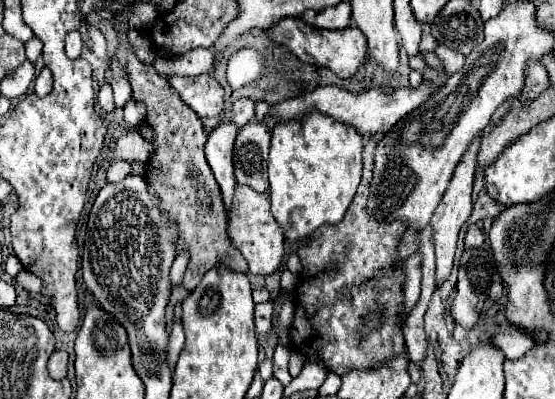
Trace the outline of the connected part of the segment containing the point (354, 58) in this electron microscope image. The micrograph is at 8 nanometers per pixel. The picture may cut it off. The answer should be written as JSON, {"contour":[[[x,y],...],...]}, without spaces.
{"contour":[[[287,17],[281,23],[277,23],[269,31],[269,35],[271,35],[273,41],[289,47],[303,63],[329,67],[341,79],[353,77],[359,71],[359,67],[363,67],[367,63],[367,59],[369,59],[367,41],[365,41],[363,33],[359,29],[353,29],[353,27],[347,27],[347,29],[341,29],[341,31],[321,31],[321,29],[315,29],[315,27],[307,25],[307,23],[303,23],[301,19]]]}

